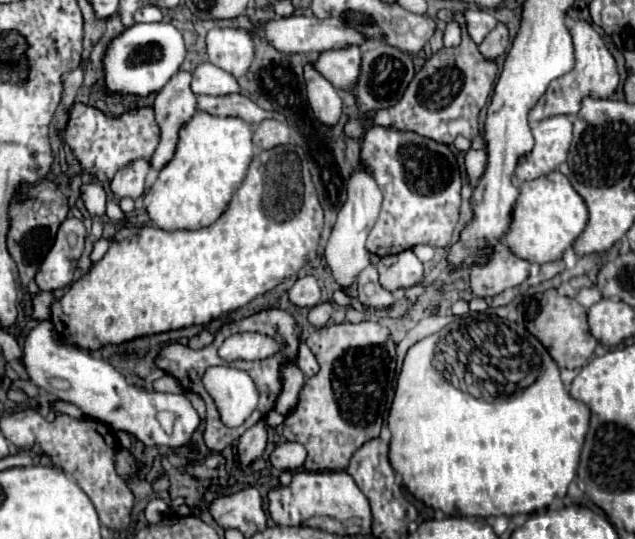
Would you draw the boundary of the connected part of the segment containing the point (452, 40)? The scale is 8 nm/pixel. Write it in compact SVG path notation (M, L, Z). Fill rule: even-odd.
M450 22L446 32L444 32L444 46L458 46L460 44L460 26L456 22Z

